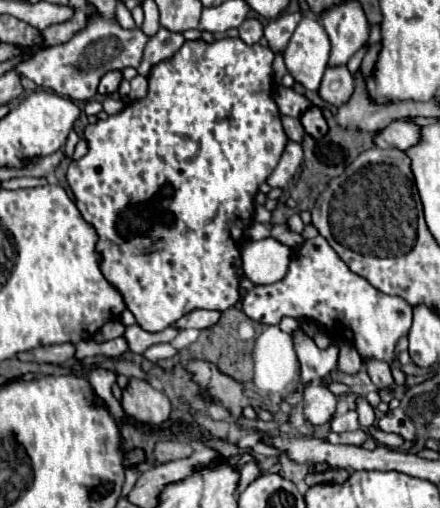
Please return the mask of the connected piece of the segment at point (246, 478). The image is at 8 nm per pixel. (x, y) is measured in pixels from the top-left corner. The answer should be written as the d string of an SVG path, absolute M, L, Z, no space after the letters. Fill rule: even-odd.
M252 460L252 462L248 462L242 470L240 470L240 482L238 482L238 492L242 492L248 484L252 484L258 476L262 474L262 470L260 470L260 462L258 460Z

